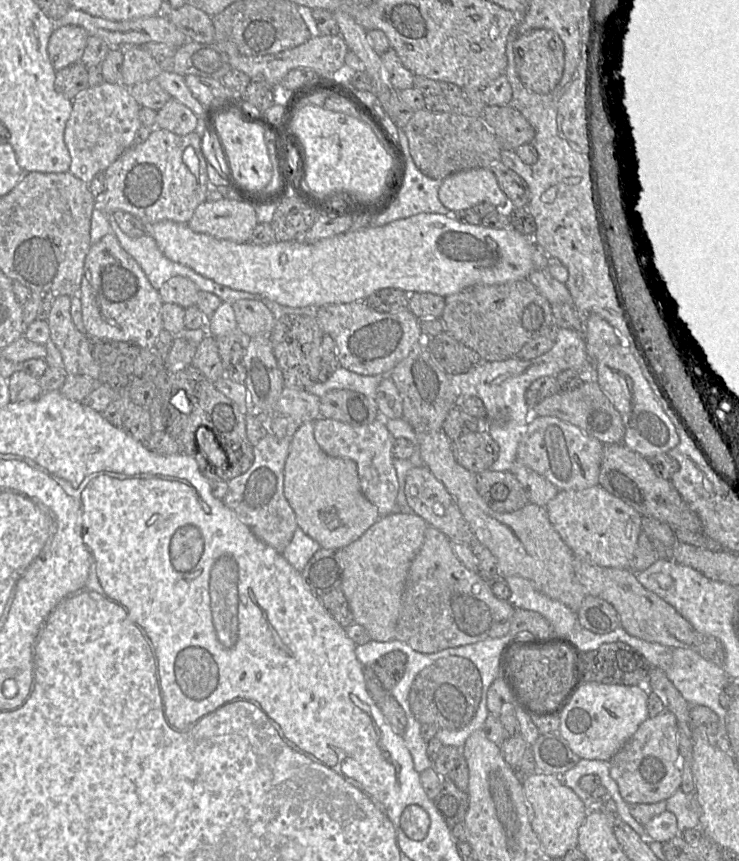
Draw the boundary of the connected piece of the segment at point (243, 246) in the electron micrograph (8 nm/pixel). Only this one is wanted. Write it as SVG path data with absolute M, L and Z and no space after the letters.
M419 213L384 226L347 231L316 242L293 240L268 245L218 239L194 232L187 223L171 220L148 225L146 231L171 261L187 266L220 285L292 308L319 308L329 304L362 301L384 288L401 289L407 294L428 292L446 297L476 284L503 284L528 278L533 270L533 237L524 236L515 229L463 224L453 217L438 213Z

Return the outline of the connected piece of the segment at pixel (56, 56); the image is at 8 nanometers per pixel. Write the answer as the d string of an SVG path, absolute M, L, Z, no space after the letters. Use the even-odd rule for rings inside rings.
M57 26L48 42L48 56L55 71L60 71L80 62L87 46L89 35L78 26Z

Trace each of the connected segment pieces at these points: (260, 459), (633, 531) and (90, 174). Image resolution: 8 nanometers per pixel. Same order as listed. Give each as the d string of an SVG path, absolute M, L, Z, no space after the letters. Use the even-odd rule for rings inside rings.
M268 433L254 446L254 462L248 471L228 482L227 493L222 499L237 517L252 531L264 544L272 547L278 553L283 553L289 545L297 529L296 516L284 495L284 467L290 449L290 440L278 438Z
M601 485L560 490L545 506L550 522L575 557L613 568L630 568L642 532L642 515Z
M104 82L96 87L89 87L73 100L73 110L67 121L64 141L69 150L71 165L69 173L90 184L97 173L105 172L127 149L135 144L135 137L142 126L139 111L142 108L123 84Z

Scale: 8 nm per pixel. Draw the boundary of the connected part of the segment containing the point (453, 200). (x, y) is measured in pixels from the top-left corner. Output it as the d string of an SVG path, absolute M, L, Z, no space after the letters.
M474 168L453 173L442 180L438 190L440 202L451 211L472 209L475 205L487 202L497 209L506 210L509 216L509 199L500 189L494 173L488 168Z

